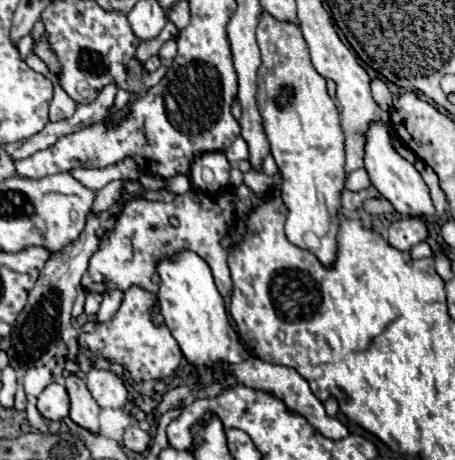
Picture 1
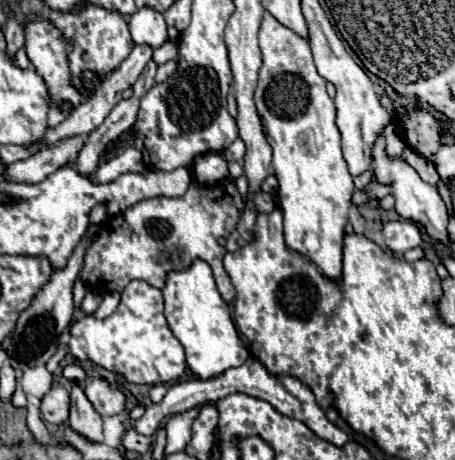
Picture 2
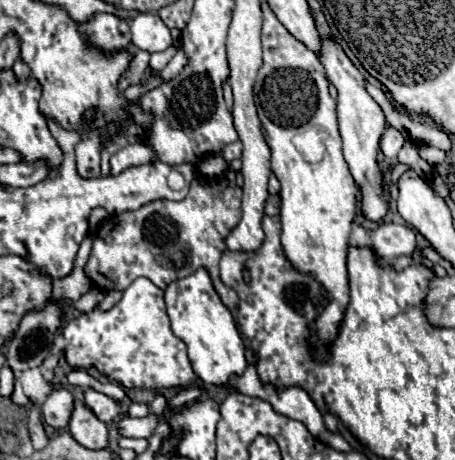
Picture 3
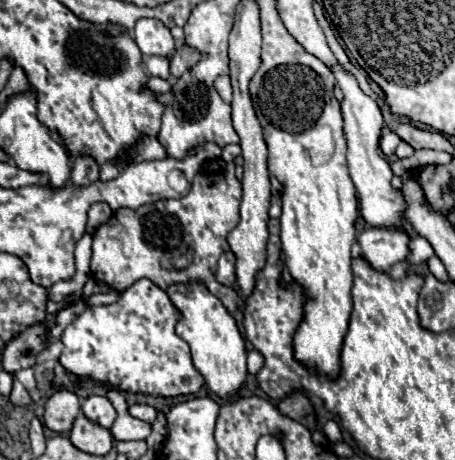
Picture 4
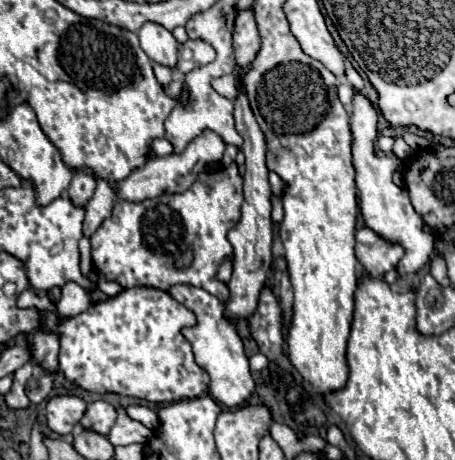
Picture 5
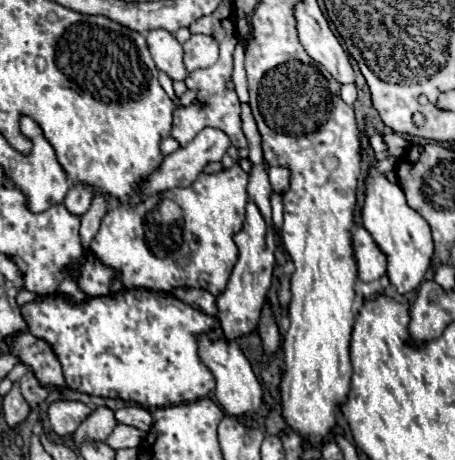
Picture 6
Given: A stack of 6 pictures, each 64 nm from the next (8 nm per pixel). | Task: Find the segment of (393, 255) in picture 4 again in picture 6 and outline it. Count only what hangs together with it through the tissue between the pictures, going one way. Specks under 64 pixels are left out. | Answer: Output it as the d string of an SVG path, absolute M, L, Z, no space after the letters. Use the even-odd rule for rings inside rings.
M358 226L352 232L354 238L354 252L356 252L356 264L358 264L358 276L364 282L374 282L386 274L386 256L374 242L372 234L364 228Z

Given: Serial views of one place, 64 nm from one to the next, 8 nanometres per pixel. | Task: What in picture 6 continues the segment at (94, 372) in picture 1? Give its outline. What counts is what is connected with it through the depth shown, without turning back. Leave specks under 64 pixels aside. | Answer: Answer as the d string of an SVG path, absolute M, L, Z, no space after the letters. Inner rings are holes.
M100 406L92 410L92 414L86 420L82 420L78 430L72 434L74 442L80 444L80 440L106 440L116 424L118 422L114 418L114 412L106 406Z

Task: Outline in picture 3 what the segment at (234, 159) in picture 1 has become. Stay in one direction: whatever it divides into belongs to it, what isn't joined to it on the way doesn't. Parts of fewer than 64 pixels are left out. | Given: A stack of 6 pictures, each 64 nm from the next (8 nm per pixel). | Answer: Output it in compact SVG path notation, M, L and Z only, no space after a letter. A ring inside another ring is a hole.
M240 140L238 142L234 142L232 144L227 145L222 150L222 156L226 158L226 161L230 163L234 159L241 158L242 155L242 143Z

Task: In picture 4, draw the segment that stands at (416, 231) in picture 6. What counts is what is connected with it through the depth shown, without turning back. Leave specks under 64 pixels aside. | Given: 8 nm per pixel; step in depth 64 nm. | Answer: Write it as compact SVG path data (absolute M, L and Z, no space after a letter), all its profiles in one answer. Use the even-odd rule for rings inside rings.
M336 62L330 68L330 72L334 74L336 84L344 92L344 100L340 102L340 108L342 108L342 118L344 118L344 136L346 136L346 144L348 144L346 158L348 158L350 176L358 190L360 212L370 226L402 228L400 222L404 218L404 198L390 184L390 180L392 180L390 164L384 158L380 158L380 154L378 154L378 140L380 140L380 132L382 132L382 124L384 124L382 112L380 112L378 104L360 90L358 80L350 72L346 72L342 68L342 64ZM410 234L410 250L412 250L412 254L410 254L410 262L412 264L420 264L420 262L428 261L432 256L434 256L434 250L432 250L432 246L428 244L428 240L424 240L422 236L418 236L418 234Z

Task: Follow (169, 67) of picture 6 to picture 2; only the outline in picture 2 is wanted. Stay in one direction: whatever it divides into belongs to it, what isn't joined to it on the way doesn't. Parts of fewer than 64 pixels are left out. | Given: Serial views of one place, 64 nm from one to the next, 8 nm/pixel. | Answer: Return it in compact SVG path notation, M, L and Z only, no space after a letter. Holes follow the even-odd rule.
M144 6L140 10L136 10L130 18L128 18L128 26L132 32L132 40L136 44L148 44L152 48L160 48L160 44L166 42L166 22L164 16L150 8Z

